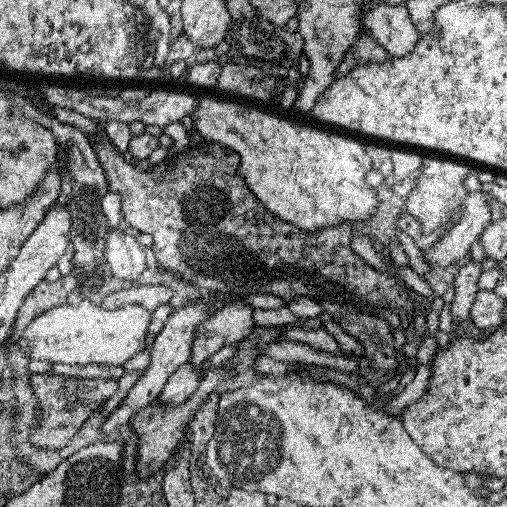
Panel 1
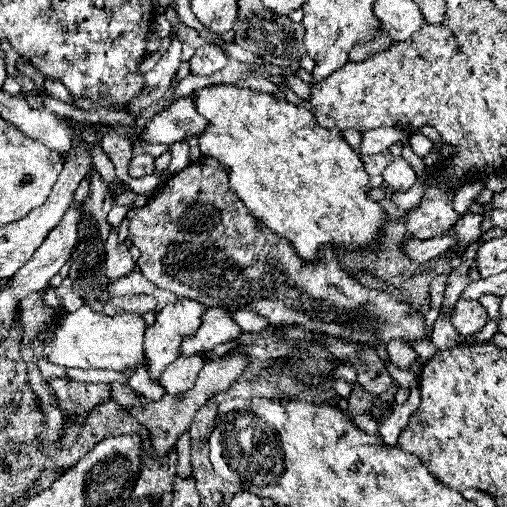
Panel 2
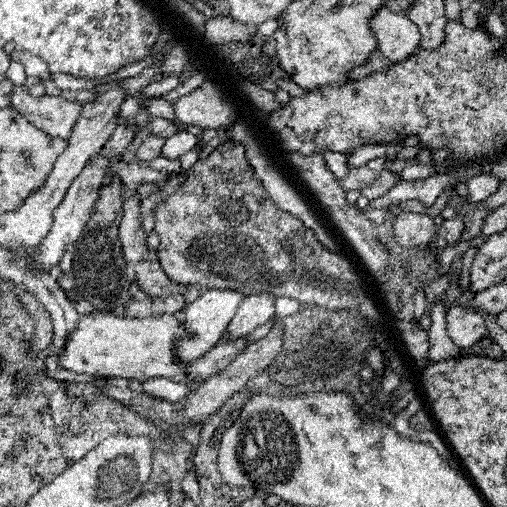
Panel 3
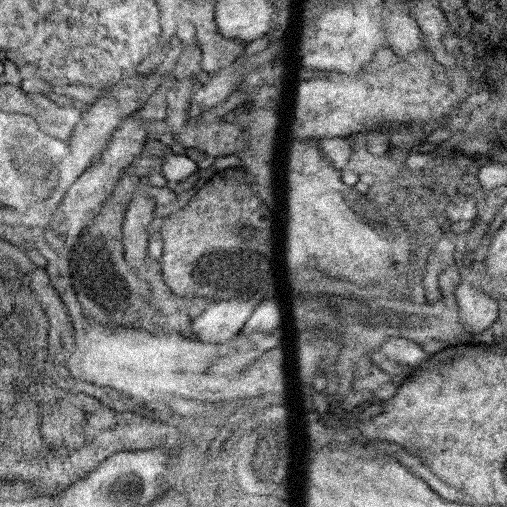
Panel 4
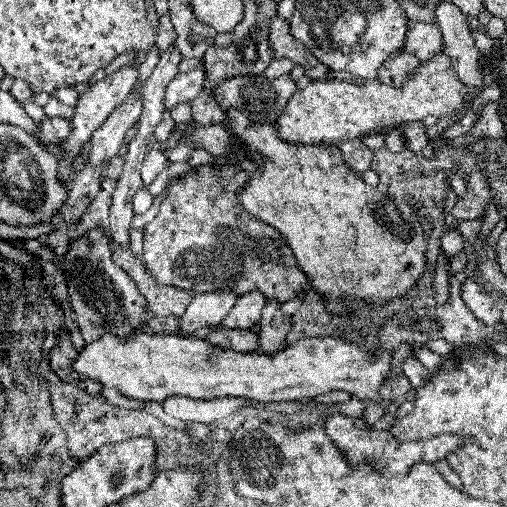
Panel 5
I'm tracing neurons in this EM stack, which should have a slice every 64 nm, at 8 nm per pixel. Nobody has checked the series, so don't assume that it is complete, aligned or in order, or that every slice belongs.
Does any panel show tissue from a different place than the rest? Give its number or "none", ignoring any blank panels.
none

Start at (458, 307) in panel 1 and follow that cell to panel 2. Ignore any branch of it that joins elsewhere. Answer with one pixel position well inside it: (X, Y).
(458, 282)

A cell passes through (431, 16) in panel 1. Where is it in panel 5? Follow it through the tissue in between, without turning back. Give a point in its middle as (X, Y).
(459, 44)

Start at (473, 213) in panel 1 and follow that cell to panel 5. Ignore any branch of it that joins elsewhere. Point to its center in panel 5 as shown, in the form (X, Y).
(470, 207)

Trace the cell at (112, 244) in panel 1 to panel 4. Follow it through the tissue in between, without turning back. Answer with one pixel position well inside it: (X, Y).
(140, 213)

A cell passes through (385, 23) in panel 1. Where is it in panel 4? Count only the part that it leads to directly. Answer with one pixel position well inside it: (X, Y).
(404, 36)

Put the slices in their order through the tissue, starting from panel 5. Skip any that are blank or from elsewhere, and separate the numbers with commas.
5, 4, 3, 2, 1

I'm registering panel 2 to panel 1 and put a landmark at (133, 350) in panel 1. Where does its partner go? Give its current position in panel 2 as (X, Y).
(125, 351)

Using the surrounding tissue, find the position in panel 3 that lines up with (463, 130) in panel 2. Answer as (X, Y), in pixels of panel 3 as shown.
(447, 140)

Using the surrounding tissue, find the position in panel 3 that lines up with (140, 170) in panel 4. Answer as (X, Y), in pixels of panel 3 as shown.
(139, 156)

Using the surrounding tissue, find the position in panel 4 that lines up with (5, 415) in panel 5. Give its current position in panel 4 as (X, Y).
(11, 422)

